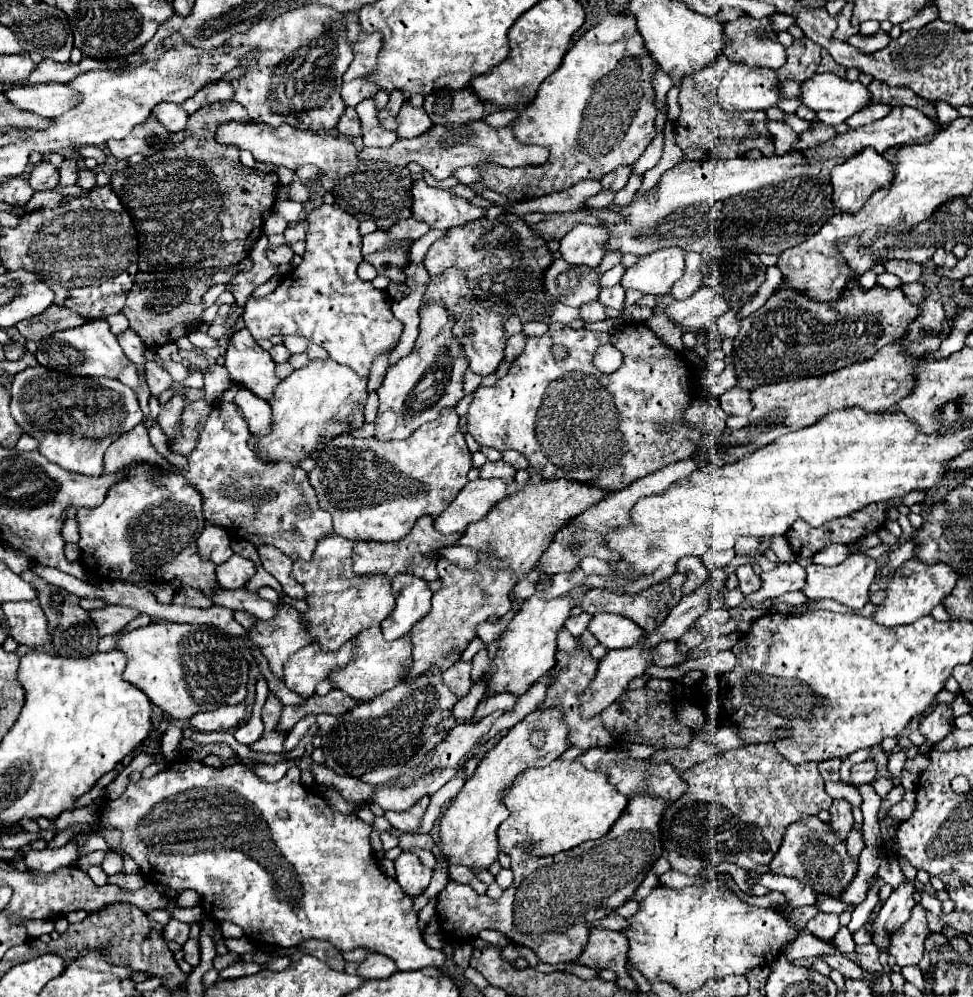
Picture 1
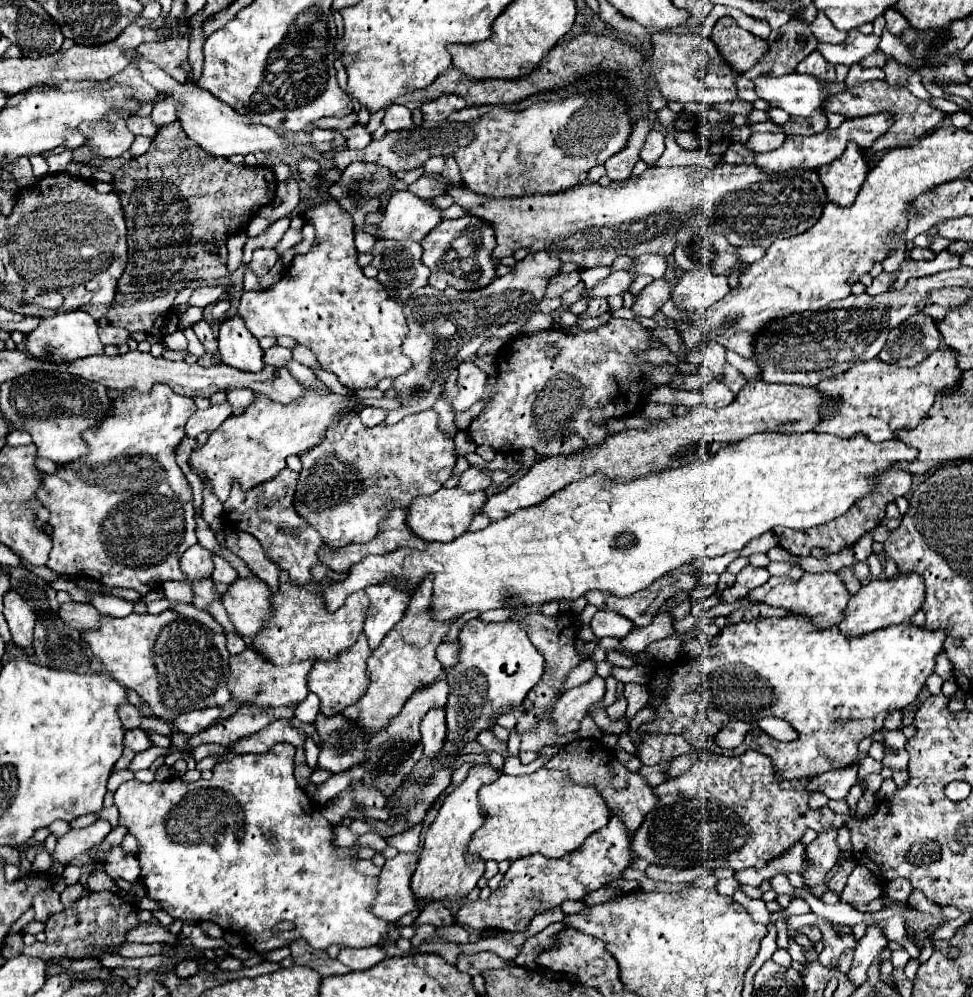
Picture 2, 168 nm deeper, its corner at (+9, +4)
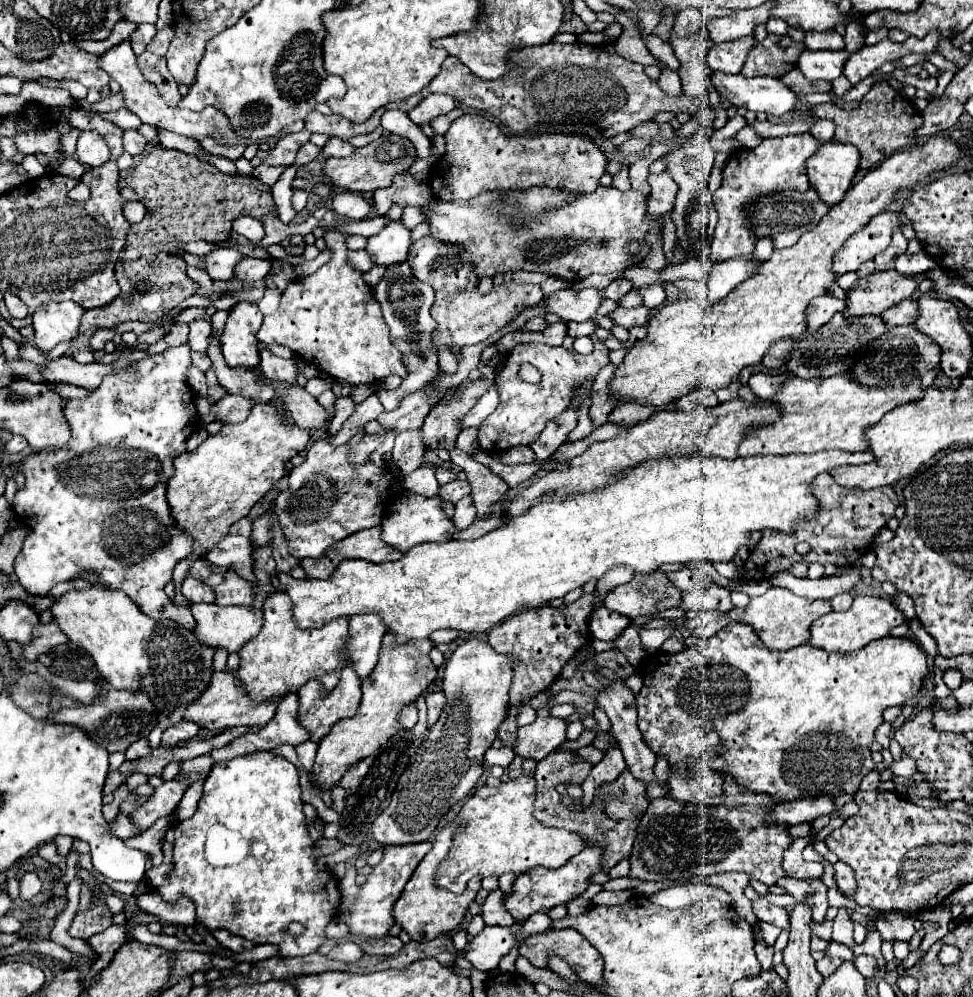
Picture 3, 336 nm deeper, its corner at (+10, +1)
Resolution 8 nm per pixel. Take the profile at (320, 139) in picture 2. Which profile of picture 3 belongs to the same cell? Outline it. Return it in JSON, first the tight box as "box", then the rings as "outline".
{"box":[296,142,322,166],"outline":[[[306,142],[300,150],[298,150],[298,156],[296,156],[296,166],[302,166],[302,164],[308,164],[312,160],[316,160],[320,156],[322,148],[318,148],[316,144],[312,142]]]}

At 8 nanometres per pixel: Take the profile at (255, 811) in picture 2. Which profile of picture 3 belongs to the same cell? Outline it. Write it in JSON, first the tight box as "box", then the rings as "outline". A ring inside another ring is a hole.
{"box":[146,750,342,958],"outline":[[[268,750],[214,764],[194,816],[168,826],[162,854],[162,864],[146,870],[150,892],[170,904],[182,896],[190,898],[196,904],[196,920],[208,930],[228,930],[254,944],[274,944],[282,958],[314,954],[328,940],[326,926],[336,918],[342,896],[338,880],[318,866],[314,842],[302,812],[298,770],[284,756]],[[292,922],[304,926],[300,936],[288,932]]]}

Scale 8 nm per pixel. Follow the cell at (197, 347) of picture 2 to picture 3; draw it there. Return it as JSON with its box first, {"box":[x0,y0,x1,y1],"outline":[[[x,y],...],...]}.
{"box":[12,344,200,630],"outline":[[[182,344],[182,346],[176,346],[176,348],[168,348],[166,352],[156,354],[152,358],[140,360],[140,366],[136,370],[136,378],[104,378],[100,388],[94,390],[86,400],[68,400],[66,402],[64,414],[66,414],[66,420],[68,420],[68,424],[72,428],[72,438],[70,438],[68,446],[64,446],[60,450],[44,450],[44,454],[30,452],[28,456],[22,458],[22,474],[26,476],[26,484],[24,484],[22,490],[16,492],[12,508],[16,512],[15,516],[18,519],[22,519],[24,526],[30,526],[32,532],[24,538],[24,546],[22,546],[22,550],[20,550],[20,554],[16,556],[16,562],[14,562],[14,572],[18,576],[18,582],[30,594],[48,596],[50,590],[56,584],[66,582],[66,580],[76,578],[76,576],[82,576],[82,570],[90,570],[90,572],[86,572],[88,580],[104,582],[110,590],[122,590],[124,594],[128,594],[138,604],[138,608],[144,614],[148,614],[148,616],[152,616],[156,620],[174,620],[180,626],[188,628],[188,630],[194,629],[196,622],[191,613],[190,606],[177,607],[164,594],[164,586],[172,580],[174,566],[192,552],[192,542],[194,542],[192,534],[188,534],[184,528],[180,528],[174,522],[172,508],[170,508],[170,504],[166,500],[166,484],[174,476],[174,458],[186,452],[186,438],[200,424],[200,418],[198,418],[198,412],[196,412],[196,406],[194,406],[194,394],[192,394],[192,388],[188,386],[188,380],[186,380],[186,368],[188,366],[190,366],[190,346]]]}

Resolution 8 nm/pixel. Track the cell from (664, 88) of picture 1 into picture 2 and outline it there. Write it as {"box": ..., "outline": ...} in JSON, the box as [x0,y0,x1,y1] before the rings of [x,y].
{"box":[605,115,655,181],"outline":[[[649,115],[639,119],[637,125],[631,131],[631,137],[629,137],[629,143],[625,145],[625,151],[619,151],[617,155],[607,159],[605,167],[607,167],[607,177],[611,181],[623,181],[623,179],[631,177],[631,171],[633,171],[635,163],[639,161],[639,151],[641,151],[641,147],[645,143],[647,133],[651,131],[653,121],[655,119],[649,117]]]}

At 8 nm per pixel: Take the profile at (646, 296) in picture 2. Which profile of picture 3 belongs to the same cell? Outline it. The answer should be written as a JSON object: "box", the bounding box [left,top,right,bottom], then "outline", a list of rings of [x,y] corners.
{"box":[610,304,650,328],"outline":[[[644,304],[634,306],[634,308],[618,306],[614,312],[610,312],[610,318],[612,318],[618,326],[624,326],[624,328],[644,326],[644,324],[648,322],[648,316],[650,316],[650,310],[648,310]]]}

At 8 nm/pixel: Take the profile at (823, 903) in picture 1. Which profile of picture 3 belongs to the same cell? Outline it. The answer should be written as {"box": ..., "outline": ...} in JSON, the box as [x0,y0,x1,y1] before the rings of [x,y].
{"box":[854,954,876,978],"outline":[[[860,954],[856,960],[854,960],[858,972],[864,976],[864,978],[872,978],[876,974],[876,958],[870,956],[870,954]]]}

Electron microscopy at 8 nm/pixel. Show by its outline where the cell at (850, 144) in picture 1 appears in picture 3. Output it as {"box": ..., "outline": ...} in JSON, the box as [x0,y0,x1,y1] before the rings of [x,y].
{"box":[710,132,820,260],"outline":[[[804,132],[804,134],[784,136],[784,138],[762,140],[762,144],[756,146],[754,150],[742,148],[730,154],[724,168],[722,186],[716,190],[718,226],[712,238],[710,260],[728,260],[728,258],[752,254],[756,238],[746,220],[746,204],[752,202],[756,196],[774,194],[786,188],[808,190],[810,182],[804,172],[804,164],[810,156],[814,156],[818,148],[820,148],[820,140],[816,140],[810,132]]]}

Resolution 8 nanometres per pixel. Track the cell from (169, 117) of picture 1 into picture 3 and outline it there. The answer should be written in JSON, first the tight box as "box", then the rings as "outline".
{"box":[124,128,146,156],"outline":[[[136,128],[124,130],[124,150],[128,154],[132,154],[132,156],[138,156],[138,154],[142,154],[146,150],[146,140]]]}

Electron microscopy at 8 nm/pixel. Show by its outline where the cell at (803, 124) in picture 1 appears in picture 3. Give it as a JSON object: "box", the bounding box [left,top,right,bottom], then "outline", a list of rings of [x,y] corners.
{"box":[712,114,748,154],"outline":[[[736,114],[732,120],[726,122],[724,128],[714,130],[714,134],[712,134],[712,148],[714,148],[714,151],[728,152],[730,154],[735,150],[734,148],[737,149],[738,142],[734,140],[734,134],[738,130],[742,130],[746,124],[748,124],[746,118]]]}

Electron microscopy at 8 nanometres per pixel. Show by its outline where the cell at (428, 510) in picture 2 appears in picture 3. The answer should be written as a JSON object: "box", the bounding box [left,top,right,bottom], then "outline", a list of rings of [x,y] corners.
{"box":[382,494,454,552],"outline":[[[408,494],[404,498],[398,498],[392,510],[382,520],[382,540],[400,552],[408,552],[408,548],[414,548],[422,542],[448,542],[454,538],[454,534],[454,520],[446,516],[442,508],[442,498],[438,496],[426,498],[420,494]]]}

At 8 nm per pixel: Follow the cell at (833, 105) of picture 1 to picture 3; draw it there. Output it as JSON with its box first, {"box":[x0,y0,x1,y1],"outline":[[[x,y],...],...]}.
{"box":[712,72,798,118],"outline":[[[714,72],[712,82],[734,106],[746,106],[748,110],[776,118],[790,112],[798,100],[798,94],[792,92],[780,78],[746,78],[742,74],[728,76]]]}

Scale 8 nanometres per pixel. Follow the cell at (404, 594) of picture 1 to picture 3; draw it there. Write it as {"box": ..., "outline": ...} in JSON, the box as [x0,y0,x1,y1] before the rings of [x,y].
{"box":[348,612,386,678],"outline":[[[376,612],[354,614],[350,618],[348,664],[356,666],[356,672],[360,672],[362,678],[366,678],[378,662],[380,642],[384,632],[386,632],[386,624]]]}

